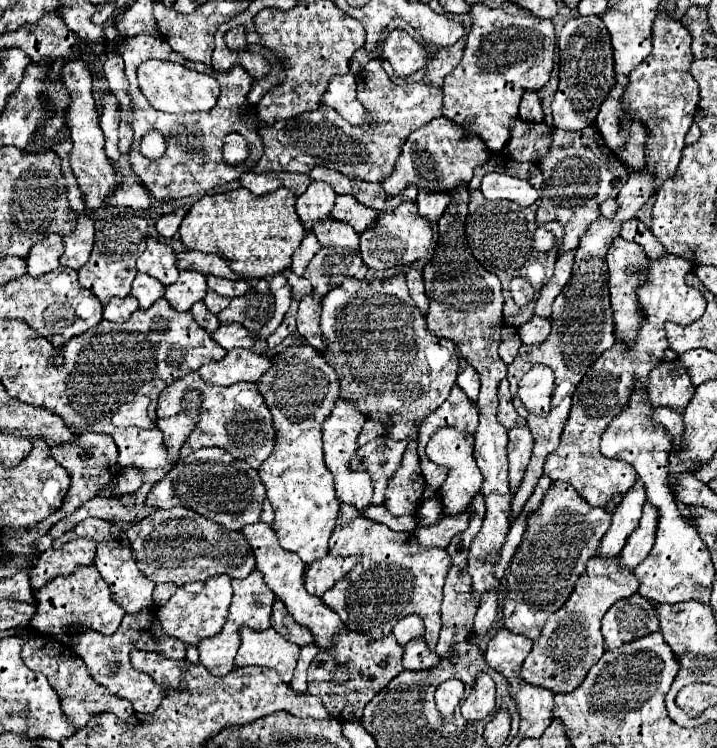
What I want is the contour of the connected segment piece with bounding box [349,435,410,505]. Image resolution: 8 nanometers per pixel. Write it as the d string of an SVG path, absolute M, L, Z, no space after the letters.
M380 435L360 447L350 460L349 465L353 466L354 470L368 469L368 473L372 475L372 485L374 485L372 505L382 505L388 481L398 471L408 443L410 439L394 441L388 435Z

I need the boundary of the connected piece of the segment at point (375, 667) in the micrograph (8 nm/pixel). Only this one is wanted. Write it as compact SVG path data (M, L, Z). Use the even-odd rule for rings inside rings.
M342 629L332 637L332 645L328 649L320 649L314 657L310 669L308 669L308 693L322 699L324 707L334 719L354 721L358 723L362 719L362 711L366 703L380 693L390 679L394 679L402 671L402 653L404 647L396 641L396 637L390 633L378 641L370 639L364 633L356 633L350 629ZM336 663L344 663L350 671L350 681L346 685L334 685L332 683L332 667Z

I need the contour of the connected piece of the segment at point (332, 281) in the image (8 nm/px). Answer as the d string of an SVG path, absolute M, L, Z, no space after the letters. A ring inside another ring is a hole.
M322 247L306 267L304 277L312 283L318 297L326 295L332 287L338 287L346 277L364 279L366 263L360 259L358 251Z

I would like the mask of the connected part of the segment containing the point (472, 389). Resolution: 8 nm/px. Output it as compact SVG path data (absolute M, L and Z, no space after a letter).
M466 365L464 371L458 375L456 379L456 385L468 395L468 399L476 401L478 399L478 389L480 389L480 377L476 375L476 369Z

